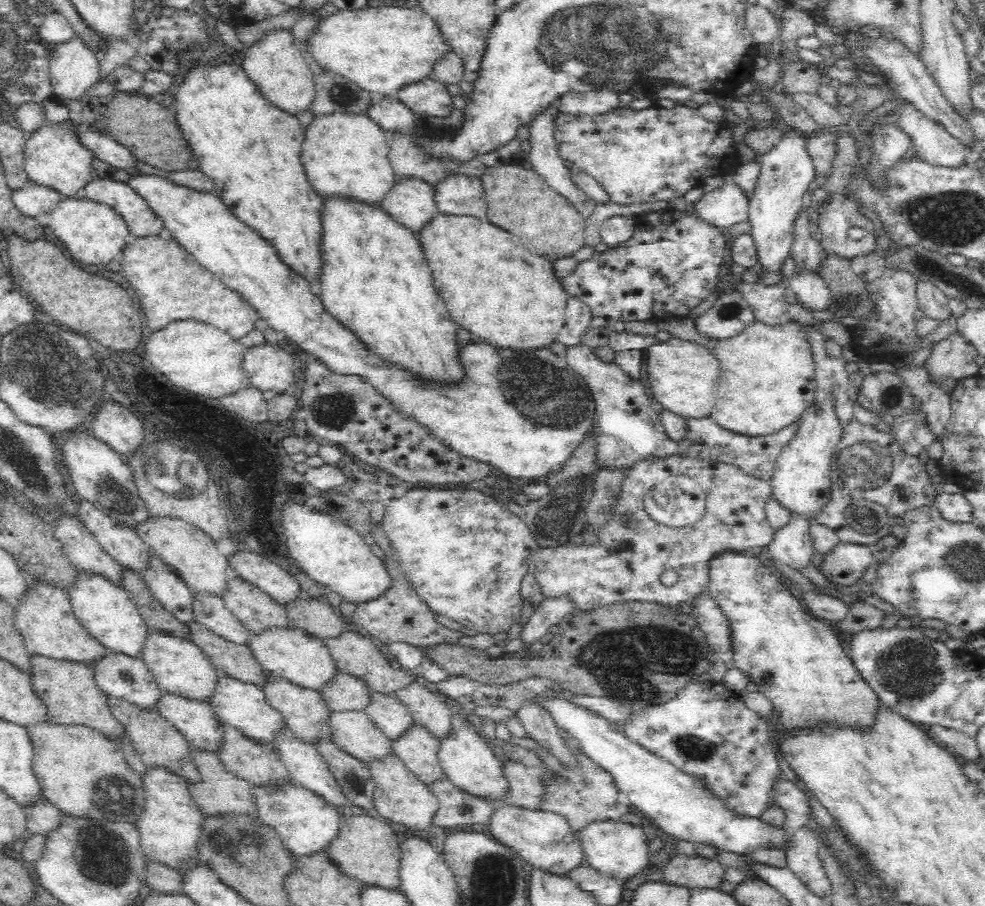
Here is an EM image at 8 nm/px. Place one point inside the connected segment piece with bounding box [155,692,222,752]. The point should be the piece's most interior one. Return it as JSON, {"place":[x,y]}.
{"place":[195,719]}

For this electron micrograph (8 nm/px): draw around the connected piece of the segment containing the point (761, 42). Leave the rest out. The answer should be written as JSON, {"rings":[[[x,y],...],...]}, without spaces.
{"rings":[[[759,3],[749,4],[745,6],[744,21],[746,21],[746,29],[753,36],[753,41],[758,48],[770,44],[778,35],[778,22],[772,15],[772,12],[760,6]]]}

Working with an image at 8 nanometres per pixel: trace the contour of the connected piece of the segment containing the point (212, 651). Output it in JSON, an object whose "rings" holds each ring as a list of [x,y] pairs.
{"rings":[[[194,620],[185,622],[185,625],[190,641],[204,652],[218,672],[261,686],[268,673],[261,669],[248,646],[225,640]]]}

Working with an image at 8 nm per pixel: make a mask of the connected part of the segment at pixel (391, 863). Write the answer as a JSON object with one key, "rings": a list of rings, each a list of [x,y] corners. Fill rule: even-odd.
{"rings":[[[364,811],[357,816],[341,816],[339,823],[337,835],[325,848],[330,860],[344,874],[359,880],[362,885],[382,885],[384,888],[398,888],[401,863],[400,839],[385,819],[374,818]]]}

